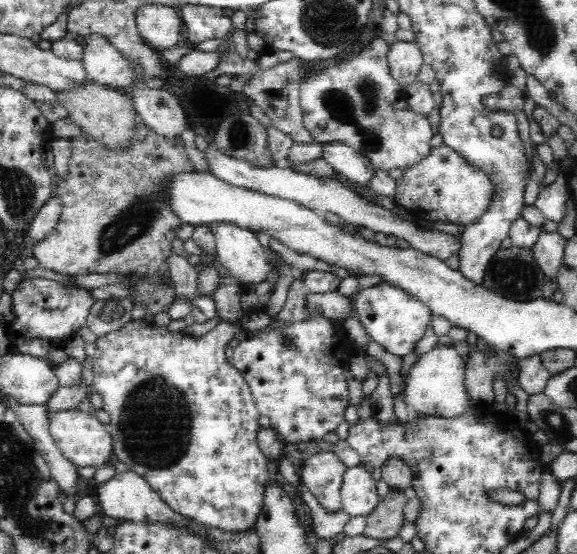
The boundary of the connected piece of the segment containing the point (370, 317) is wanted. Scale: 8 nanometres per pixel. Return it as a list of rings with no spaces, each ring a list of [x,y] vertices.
[[[386,282],[360,289],[360,293],[356,293],[355,306],[357,318],[364,325],[370,338],[386,352],[401,358],[414,351],[432,319],[430,308],[416,299],[416,296]]]

